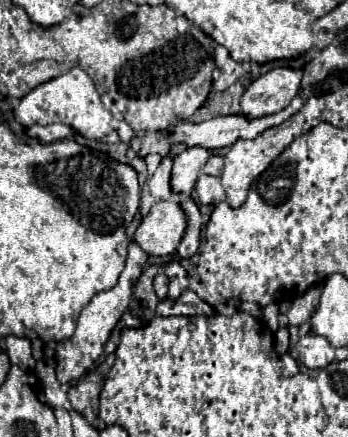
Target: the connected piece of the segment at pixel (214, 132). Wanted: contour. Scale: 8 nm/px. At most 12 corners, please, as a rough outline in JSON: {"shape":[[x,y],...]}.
{"shape":[[302,92],[264,118],[218,116],[180,122],[170,140],[218,150],[282,124],[304,104]]}

